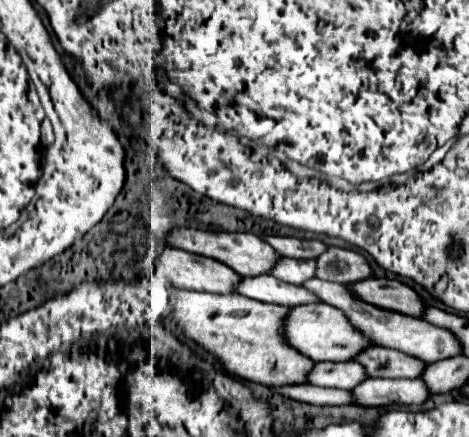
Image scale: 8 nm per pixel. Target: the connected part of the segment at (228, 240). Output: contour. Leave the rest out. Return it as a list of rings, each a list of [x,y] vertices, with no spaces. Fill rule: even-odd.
[[[176,226],[166,234],[166,242],[168,242],[168,246],[214,258],[214,260],[230,266],[240,276],[266,274],[274,266],[274,260],[278,260],[274,248],[270,248],[270,244],[266,244],[260,236],[256,236],[252,232],[208,232],[208,230],[188,228],[188,226]]]

